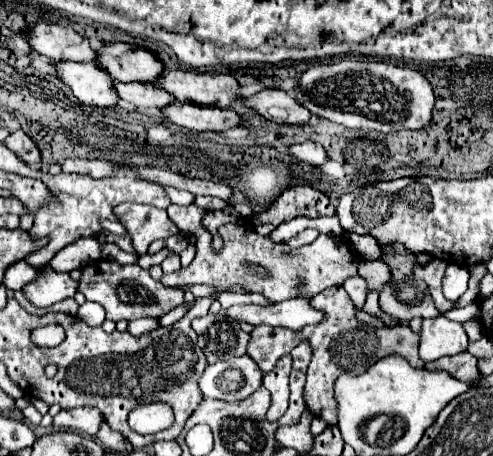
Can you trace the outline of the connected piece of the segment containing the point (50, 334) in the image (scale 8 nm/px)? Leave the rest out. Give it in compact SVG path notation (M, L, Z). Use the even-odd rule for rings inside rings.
M36 328L32 340L38 346L58 346L64 340L64 334L60 334L58 330L58 328Z

